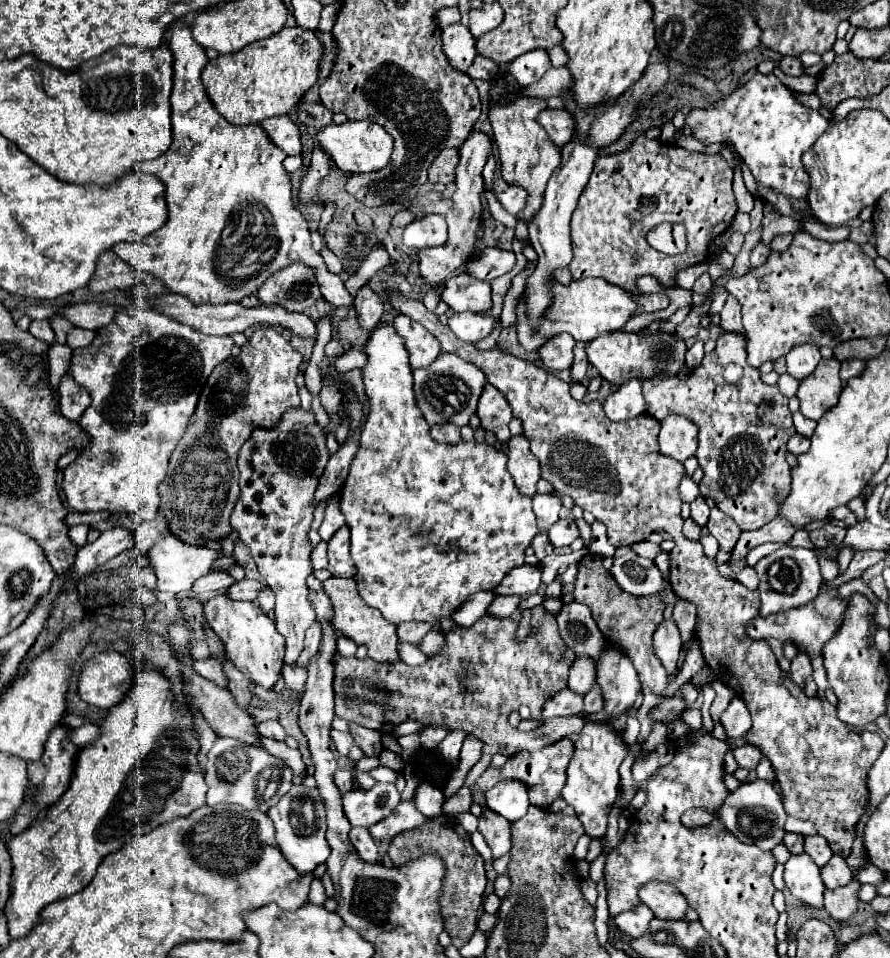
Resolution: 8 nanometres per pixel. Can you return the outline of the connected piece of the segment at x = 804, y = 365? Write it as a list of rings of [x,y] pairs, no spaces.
[[[797,345],[787,355],[787,373],[801,381],[815,371],[819,361],[821,361],[821,355],[817,345]]]

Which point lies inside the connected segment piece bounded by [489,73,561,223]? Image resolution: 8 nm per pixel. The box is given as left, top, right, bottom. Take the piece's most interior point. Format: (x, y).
(528, 157)

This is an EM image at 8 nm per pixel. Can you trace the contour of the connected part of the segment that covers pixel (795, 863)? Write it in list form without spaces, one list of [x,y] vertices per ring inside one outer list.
[[[807,853],[791,855],[785,863],[785,887],[791,895],[811,907],[823,907],[823,891],[825,885],[821,883],[819,867],[809,859]]]

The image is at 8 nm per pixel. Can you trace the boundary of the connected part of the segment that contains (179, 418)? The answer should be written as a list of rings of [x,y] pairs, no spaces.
[[[129,305],[117,307],[113,323],[101,327],[91,345],[73,351],[67,375],[75,379],[75,383],[83,385],[91,395],[91,405],[79,419],[81,429],[85,429],[85,433],[91,437],[89,445],[69,467],[63,469],[63,491],[75,511],[133,515],[149,507],[153,515],[157,513],[157,487],[167,475],[169,455],[189,425],[205,379],[231,355],[231,347],[231,337],[203,335],[165,315]]]

